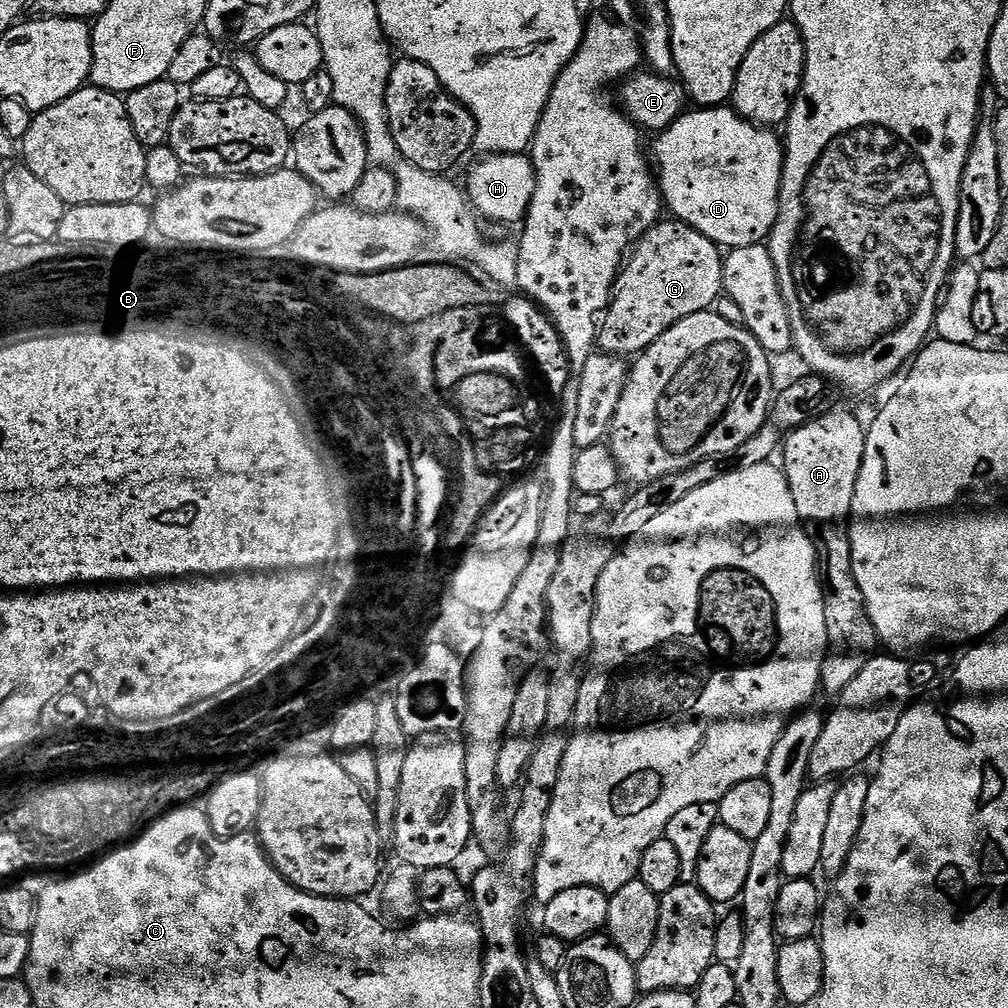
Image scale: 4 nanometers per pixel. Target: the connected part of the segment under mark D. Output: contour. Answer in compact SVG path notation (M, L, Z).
M704 106L699 110L685 111L684 115L678 117L665 132L661 132L655 137L656 164L660 167L658 187L667 211L669 208L672 211L669 213L675 219L681 220L702 234L706 234L706 238L710 238L715 244L719 244L721 249L731 250L751 244L764 244L772 235L772 228L776 225L776 219L780 213L780 179L784 173L784 146L781 137L779 135L776 137L772 132L775 131L764 126L757 126L751 120L745 120L743 116L728 106Z

